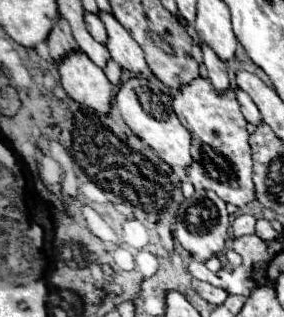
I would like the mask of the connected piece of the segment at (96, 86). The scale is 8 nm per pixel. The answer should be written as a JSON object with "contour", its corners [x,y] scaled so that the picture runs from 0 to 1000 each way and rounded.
{"contour":[[[275,155],[261,167],[239,167],[197,199],[197,218],[225,287],[261,319],[331,344],[338,356],[380,356],[401,300],[394,262],[380,256],[366,224],[338,211],[338,199],[310,186],[310,174],[296,174],[296,161]]]}

